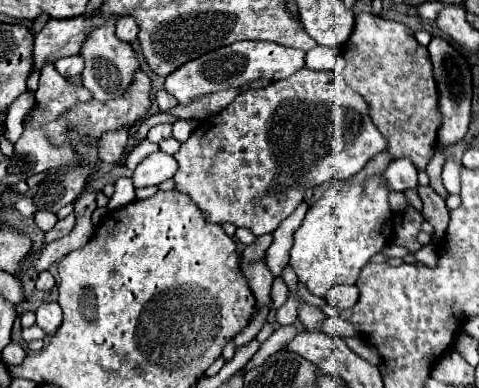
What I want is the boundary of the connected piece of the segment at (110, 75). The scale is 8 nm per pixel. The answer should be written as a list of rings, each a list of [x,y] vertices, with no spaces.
[[[113,16],[101,28],[93,28],[91,38],[83,44],[81,56],[85,58],[85,70],[81,74],[83,86],[91,90],[93,98],[97,100],[113,100],[117,96],[123,96],[129,90],[129,84],[133,82],[135,72],[139,70],[139,62],[135,58],[133,48],[115,36]]]

